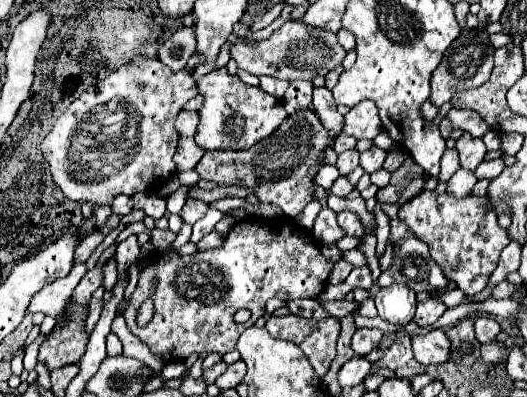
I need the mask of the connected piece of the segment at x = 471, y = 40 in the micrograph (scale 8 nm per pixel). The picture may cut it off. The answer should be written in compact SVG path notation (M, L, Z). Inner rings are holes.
M485 27L461 29L461 35L449 45L441 63L437 65L435 73L431 75L431 97L429 97L431 103L441 107L459 89L471 89L471 87L483 85L489 79L491 69L493 69L493 51L495 51L495 47L491 45L489 33L485 31Z

